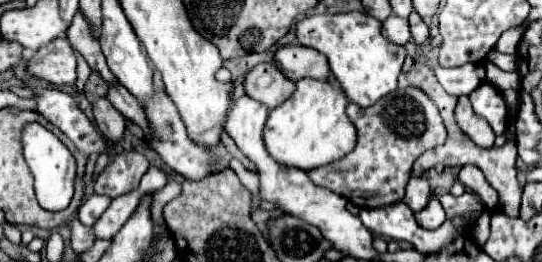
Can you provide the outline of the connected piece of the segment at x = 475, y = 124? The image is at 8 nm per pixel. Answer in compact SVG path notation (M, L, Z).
M460 96L458 98L458 106L454 110L454 118L460 126L460 130L470 138L474 140L476 146L480 148L490 148L494 144L494 134L492 134L492 128L488 126L488 122L484 118L480 118L472 106L470 106L470 100L468 96Z

